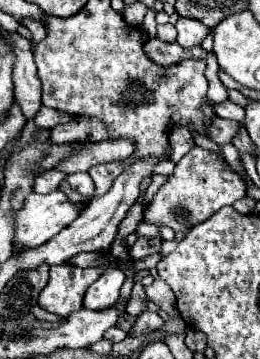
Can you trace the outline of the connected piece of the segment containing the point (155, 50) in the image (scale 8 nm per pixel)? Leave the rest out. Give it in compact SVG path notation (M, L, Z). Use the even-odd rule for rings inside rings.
M149 39L145 43L145 53L159 65L175 65L185 59L205 59L205 49L201 45L191 49L181 49L179 43L163 43L159 39Z

